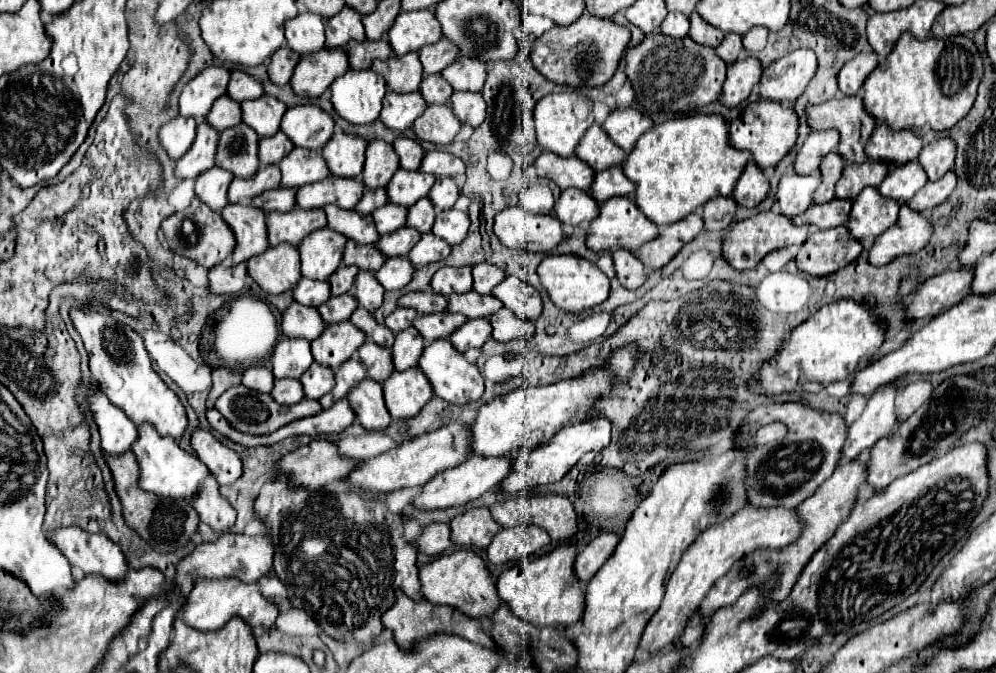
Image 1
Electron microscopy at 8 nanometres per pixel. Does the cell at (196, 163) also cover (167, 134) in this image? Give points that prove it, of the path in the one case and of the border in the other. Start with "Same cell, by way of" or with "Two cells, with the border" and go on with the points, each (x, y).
Two cells, with the border (175, 161), (185, 156), (186, 152), (192, 147), (196, 139), (198, 122)

